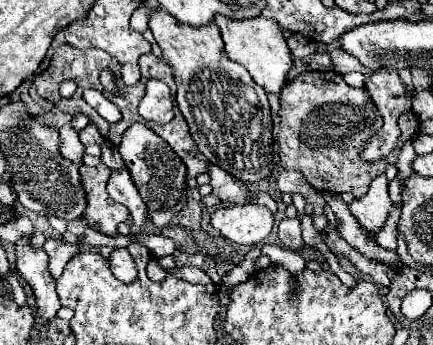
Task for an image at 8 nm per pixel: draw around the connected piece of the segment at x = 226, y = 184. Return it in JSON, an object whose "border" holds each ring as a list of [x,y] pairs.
{"border":[[[209,163],[209,185],[213,187],[213,195],[219,197],[221,203],[227,203],[227,205],[245,205],[245,203],[251,203],[251,205],[265,205],[273,215],[277,215],[277,203],[275,199],[269,195],[269,193],[253,193],[249,191],[249,187],[231,177],[227,171],[223,171],[221,167]]]}

